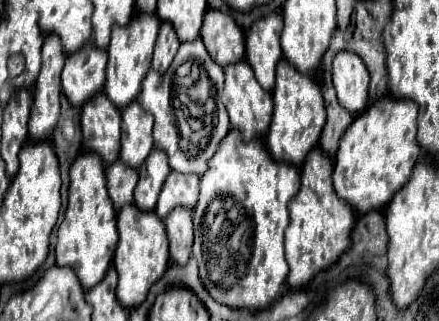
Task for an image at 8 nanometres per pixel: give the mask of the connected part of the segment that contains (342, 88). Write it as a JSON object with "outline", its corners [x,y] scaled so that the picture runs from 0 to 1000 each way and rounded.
{"outline":[[[777,159],[759,190],[759,265],[772,321],[804,358],[836,333],[841,227],[813,165]]]}

